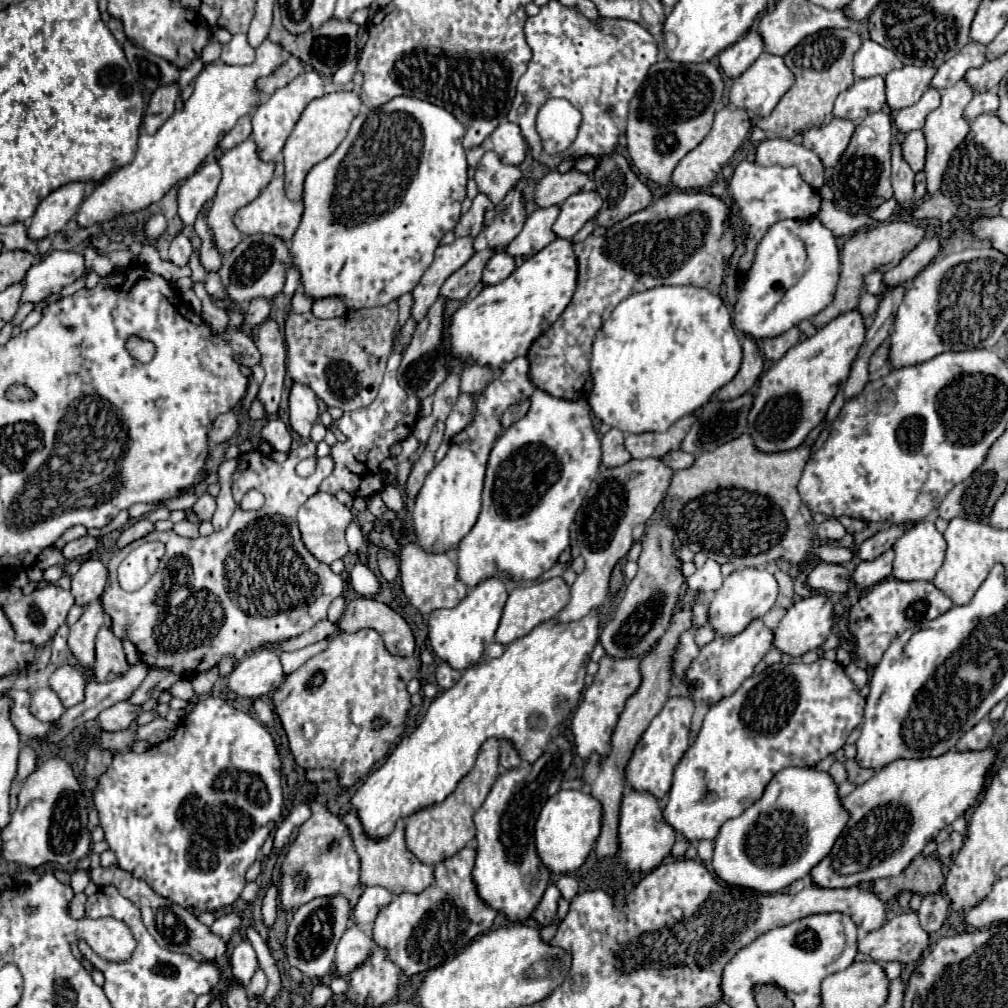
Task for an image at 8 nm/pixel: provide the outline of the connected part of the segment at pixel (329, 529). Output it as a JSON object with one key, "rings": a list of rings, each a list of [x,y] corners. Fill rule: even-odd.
{"rings":[[[322,491],[312,495],[298,511],[298,525],[300,525],[300,533],[302,533],[302,541],[304,541],[306,549],[318,561],[322,561],[326,565],[330,565],[336,559],[342,559],[349,552],[346,539],[344,539],[344,531],[350,521],[352,521],[352,511],[346,505],[342,505],[334,495],[322,493]]]}

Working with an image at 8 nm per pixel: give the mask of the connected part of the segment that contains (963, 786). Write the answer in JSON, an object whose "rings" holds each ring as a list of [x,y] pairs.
{"rings":[[[992,749],[966,753],[948,751],[928,759],[898,759],[880,769],[870,781],[842,799],[850,821],[832,851],[812,867],[812,883],[826,889],[848,889],[880,877],[900,875],[940,829],[976,803],[992,761]]]}

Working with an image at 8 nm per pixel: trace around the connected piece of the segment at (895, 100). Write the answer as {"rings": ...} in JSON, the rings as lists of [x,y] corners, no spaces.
{"rings":[[[904,65],[902,69],[890,71],[886,75],[886,97],[890,109],[900,111],[904,107],[914,105],[920,95],[930,87],[934,75],[936,69],[930,65]]]}

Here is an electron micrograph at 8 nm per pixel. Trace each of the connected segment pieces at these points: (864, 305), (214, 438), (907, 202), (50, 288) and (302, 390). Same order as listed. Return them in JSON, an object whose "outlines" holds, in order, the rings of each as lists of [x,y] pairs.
{"outlines":[[[[864,293],[862,299],[860,299],[860,307],[858,311],[868,317],[868,315],[874,315],[876,313],[876,307],[880,303],[880,295],[872,295],[872,293]]],[[[228,411],[228,413],[224,413],[224,415],[218,415],[218,417],[214,419],[214,425],[212,425],[210,433],[208,433],[208,443],[212,445],[212,443],[222,443],[222,441],[230,439],[230,437],[234,435],[236,427],[238,427],[236,413]]],[[[904,133],[896,135],[896,143],[892,145],[892,185],[894,185],[894,197],[904,209],[912,207],[912,193],[914,193],[914,171],[904,163],[902,157],[902,143],[904,143]]],[[[52,251],[48,253],[42,261],[38,261],[36,265],[32,265],[24,277],[24,293],[22,293],[22,303],[26,301],[42,301],[54,293],[60,293],[66,285],[72,285],[74,281],[82,279],[86,275],[88,267],[86,267],[86,261],[84,261],[84,255],[82,253],[76,253],[76,251]]],[[[294,383],[290,391],[290,425],[292,429],[308,439],[312,425],[318,419],[318,397],[316,393],[302,383]]]]}

